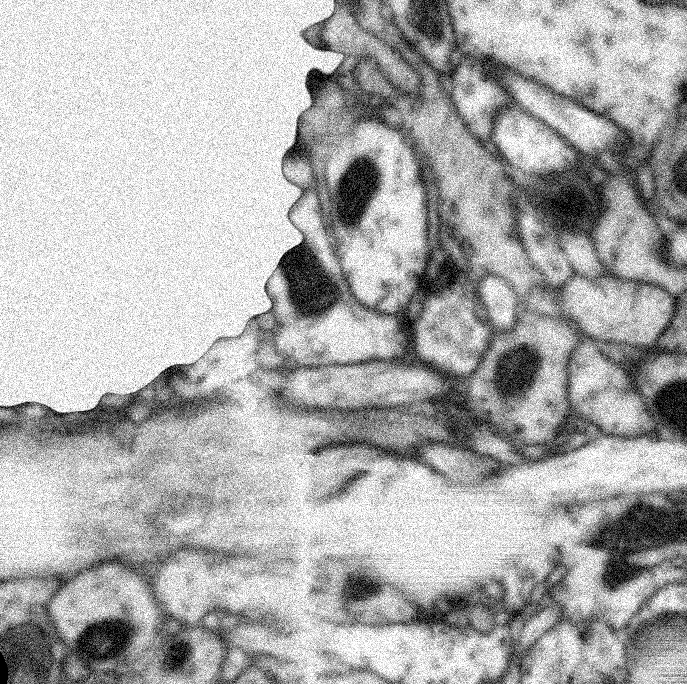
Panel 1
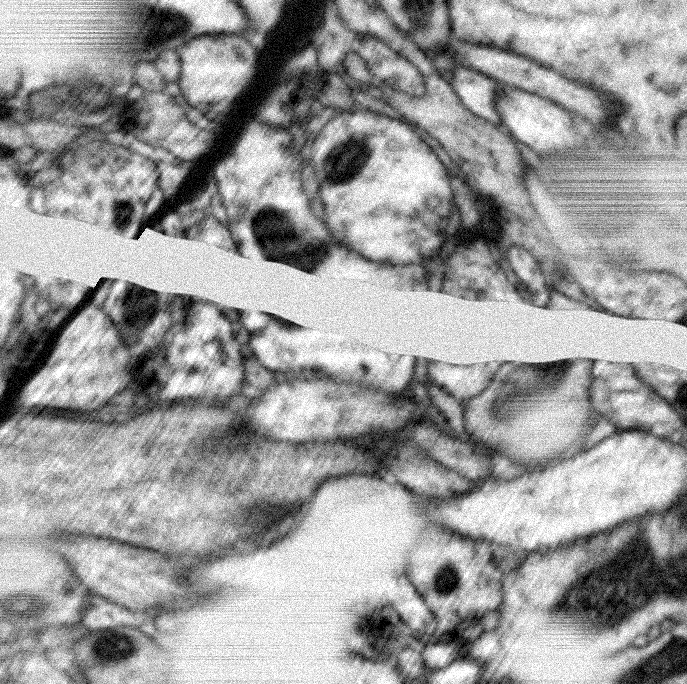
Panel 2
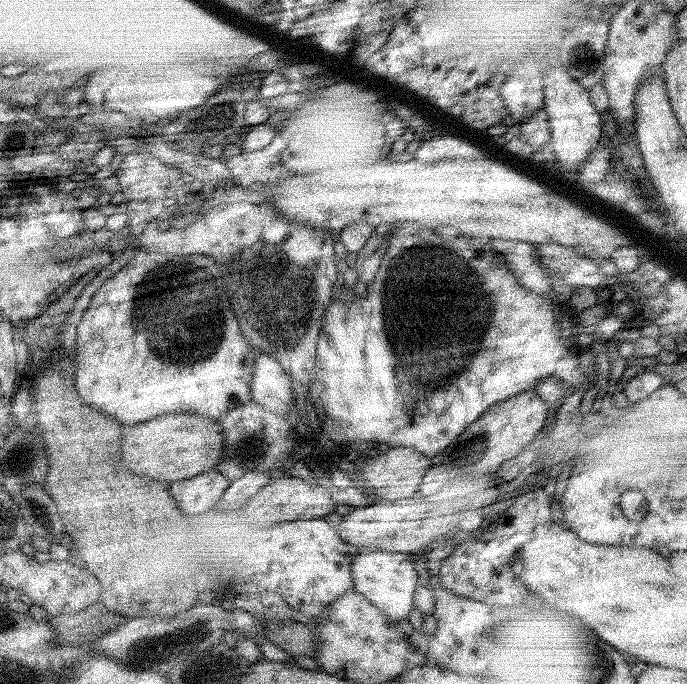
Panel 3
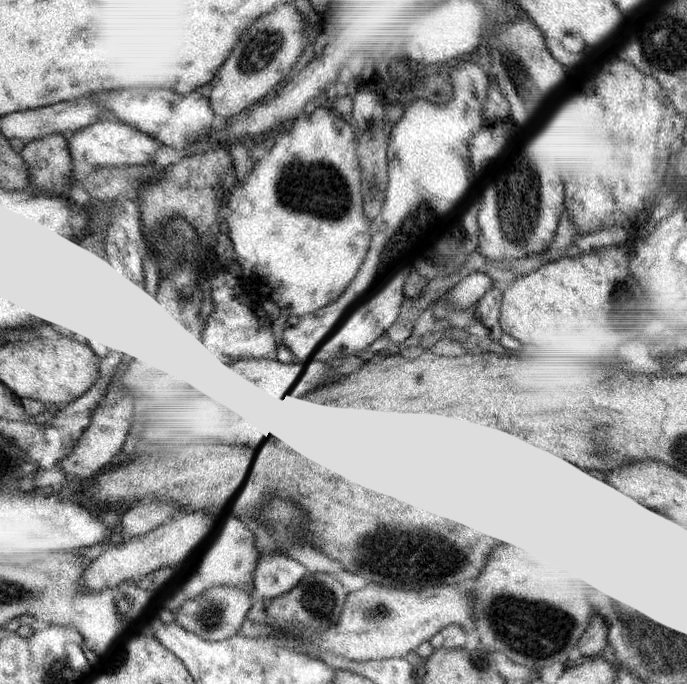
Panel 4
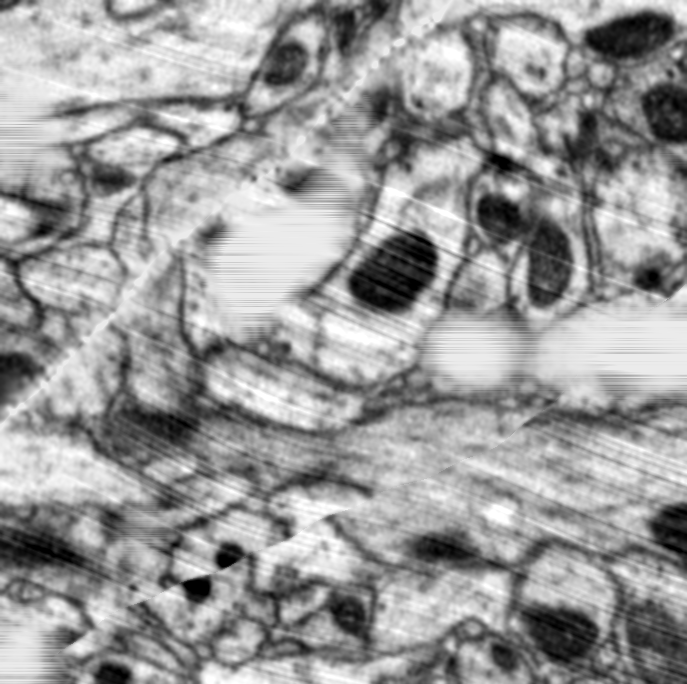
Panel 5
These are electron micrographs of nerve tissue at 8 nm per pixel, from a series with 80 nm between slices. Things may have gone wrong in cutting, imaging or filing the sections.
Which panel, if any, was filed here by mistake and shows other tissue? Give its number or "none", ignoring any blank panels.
3

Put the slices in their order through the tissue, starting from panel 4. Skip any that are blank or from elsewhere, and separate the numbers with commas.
4, 5, 1, 2

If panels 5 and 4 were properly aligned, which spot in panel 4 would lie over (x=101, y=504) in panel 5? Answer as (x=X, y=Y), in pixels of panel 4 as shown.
(x=99, y=552)

